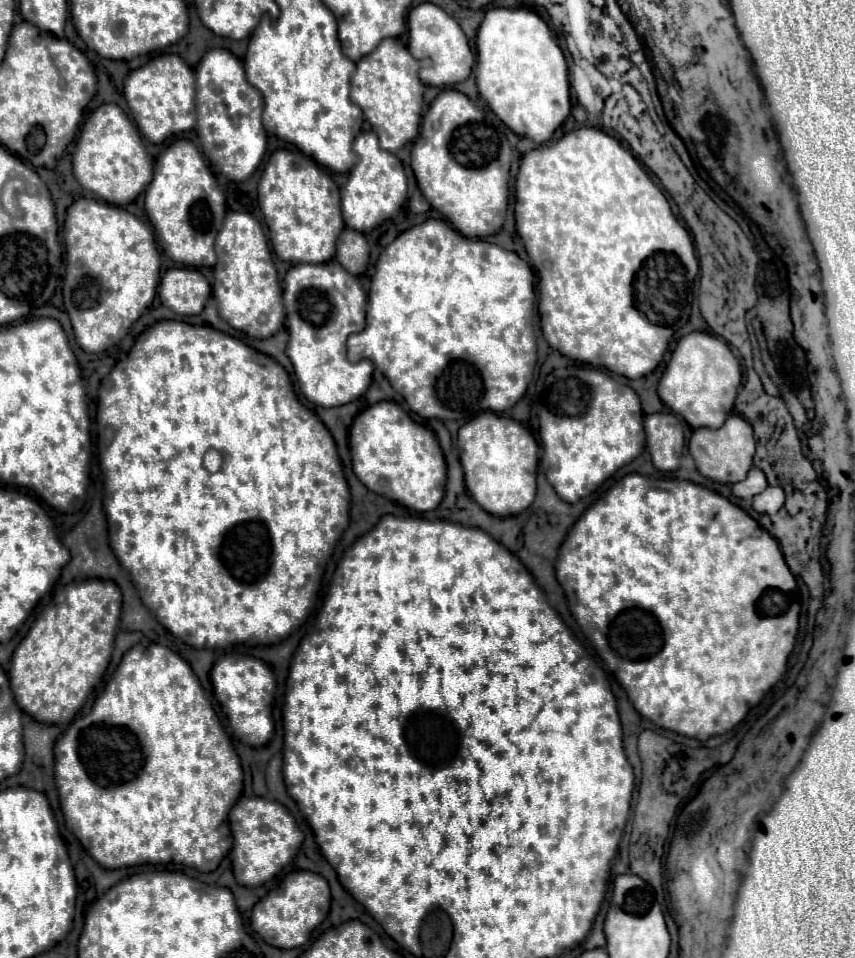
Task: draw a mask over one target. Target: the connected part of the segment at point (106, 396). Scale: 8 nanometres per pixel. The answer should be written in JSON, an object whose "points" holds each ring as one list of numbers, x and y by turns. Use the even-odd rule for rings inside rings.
{"points":[[159,321,151,325,145,333,139,335,127,359,119,361,101,381,97,409,97,449,101,471,105,475,103,507,107,513,111,549,123,569,127,569,133,577,135,587,141,591,141,601,155,613,163,627,195,649,221,649,235,643,273,645,291,633,293,627,301,625,313,605,323,567,335,543,349,525,349,487,331,433,325,431,323,421,314,412,299,403,289,373,273,357,263,357,243,341,207,325,197,327,183,321],[207,449,217,449,223,455,223,465,217,473,209,473,203,467,203,455]]}

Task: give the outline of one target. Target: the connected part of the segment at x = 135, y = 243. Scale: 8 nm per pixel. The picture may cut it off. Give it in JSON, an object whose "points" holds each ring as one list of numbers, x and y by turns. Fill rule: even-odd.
{"points":[[79,199,67,211,63,229,63,241,67,249,67,275,63,285,65,309,71,317,75,339,87,353,101,353,117,345,131,329,131,325,153,303,159,285,161,254,157,251,153,231,129,211,109,205,97,199]]}

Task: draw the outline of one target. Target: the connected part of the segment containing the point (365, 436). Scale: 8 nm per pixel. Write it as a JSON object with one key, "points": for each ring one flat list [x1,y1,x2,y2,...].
{"points":[[381,401,361,411,351,427,353,471,359,481,391,501,413,511,433,511,445,493,447,467,439,441,433,431,415,423,397,403]]}

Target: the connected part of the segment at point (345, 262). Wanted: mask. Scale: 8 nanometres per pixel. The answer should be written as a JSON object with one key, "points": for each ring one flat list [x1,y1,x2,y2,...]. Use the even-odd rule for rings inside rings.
{"points":[[345,229,339,235,335,259,351,275,361,275,369,263,369,243,367,243,365,235,357,233,353,229]]}

